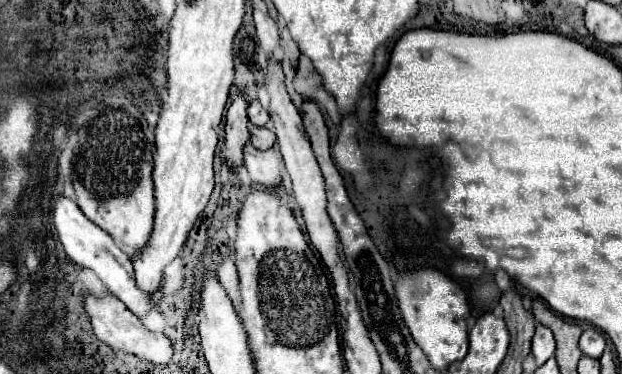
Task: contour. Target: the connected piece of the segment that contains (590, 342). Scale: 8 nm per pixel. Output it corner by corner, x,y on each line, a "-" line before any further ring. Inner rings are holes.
588,328
582,332
580,336
580,350
584,356
590,356
590,358
600,358
602,352
604,352
604,346
606,346
606,340
604,336
594,330
594,328

